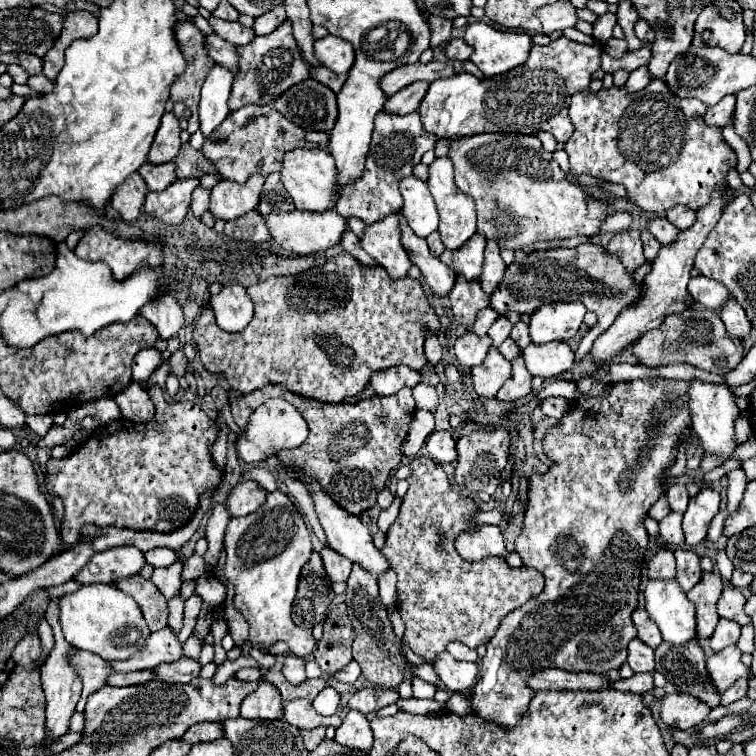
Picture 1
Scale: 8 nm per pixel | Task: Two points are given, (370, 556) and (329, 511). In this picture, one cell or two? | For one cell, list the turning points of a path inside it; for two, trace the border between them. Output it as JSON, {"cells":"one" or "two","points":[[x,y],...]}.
{"cells":"one","points":[[350,536]]}

